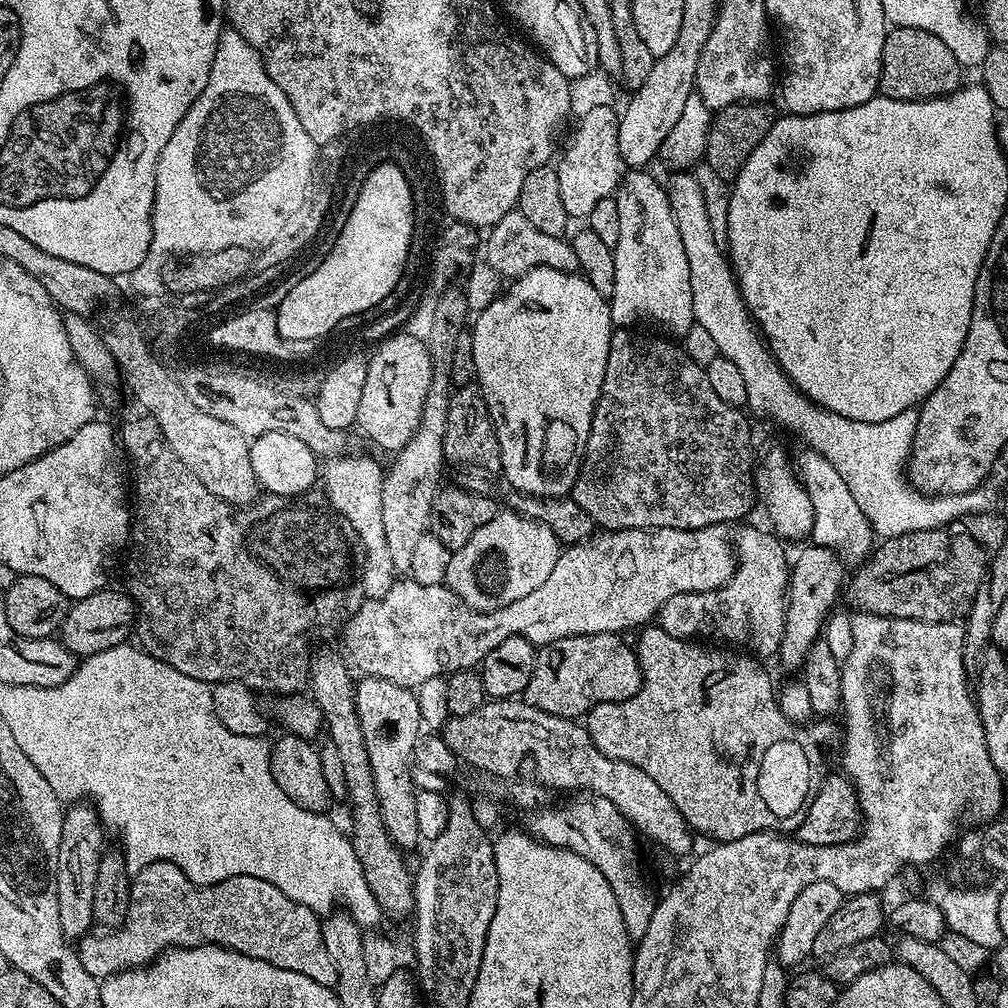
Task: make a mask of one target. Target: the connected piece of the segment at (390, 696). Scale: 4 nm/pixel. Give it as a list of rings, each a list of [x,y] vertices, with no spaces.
[[[364,676],[361,681],[356,684],[356,709],[374,774],[376,800],[380,803],[382,822],[388,836],[398,848],[407,850],[421,843],[414,807],[418,789],[412,769],[416,742],[422,735],[418,698],[413,689],[386,682],[377,676]]]

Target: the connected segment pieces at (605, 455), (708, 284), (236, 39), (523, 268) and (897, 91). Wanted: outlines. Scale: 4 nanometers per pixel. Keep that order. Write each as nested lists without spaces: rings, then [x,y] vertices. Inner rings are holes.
[[[620,326],[615,329],[610,338],[610,354],[606,358],[606,374],[604,375],[604,381],[602,382],[602,390],[600,391],[600,397],[596,403],[596,409],[594,410],[594,418],[592,419],[592,425],[590,426],[590,438],[586,442],[586,450],[584,451],[584,460],[580,463],[580,473],[576,479],[576,484],[573,486],[570,493],[571,499],[575,500],[576,505],[582,510],[598,514],[598,524],[601,529],[604,530],[626,530],[627,528],[677,528],[678,530],[694,530],[695,528],[705,528],[711,524],[726,524],[731,525],[732,520],[740,520],[748,511],[752,508],[752,503],[757,503],[758,495],[756,489],[756,473],[754,469],[757,466],[757,457],[752,457],[752,428],[748,425],[748,420],[743,415],[745,414],[741,409],[730,406],[726,402],[722,402],[722,398],[718,398],[718,394],[714,390],[714,386],[710,386],[710,378],[708,377],[705,365],[694,362],[684,352],[683,347],[679,343],[673,342],[671,339],[659,340],[656,336],[643,336],[642,333],[636,332],[640,330],[633,330],[628,326]]]
[[[680,170],[675,173],[676,176],[672,181],[667,181],[666,187],[668,189],[668,201],[672,207],[674,218],[678,222],[678,234],[682,234],[682,246],[686,250],[686,262],[690,262],[690,290],[694,298],[694,321],[706,329],[712,337],[714,343],[718,345],[718,350],[721,356],[726,357],[730,362],[734,362],[734,366],[738,366],[738,370],[742,373],[742,378],[746,381],[746,394],[748,395],[747,407],[753,408],[760,416],[765,416],[768,420],[773,420],[776,424],[782,424],[784,427],[789,428],[796,436],[801,436],[805,441],[803,442],[807,447],[814,449],[818,454],[822,454],[822,458],[826,458],[826,462],[830,462],[830,466],[834,466],[834,470],[838,470],[838,474],[842,474],[842,479],[846,482],[846,486],[850,486],[850,494],[854,494],[854,502],[858,502],[858,506],[862,506],[862,510],[866,514],[866,518],[872,524],[872,531],[877,537],[887,538],[890,536],[901,536],[902,534],[910,534],[911,532],[922,532],[930,530],[931,528],[943,528],[946,524],[952,524],[955,520],[962,520],[965,516],[973,514],[984,514],[989,511],[988,508],[992,503],[997,502],[998,496],[995,491],[993,493],[988,486],[981,486],[967,492],[966,494],[954,494],[953,496],[930,496],[923,492],[917,492],[912,487],[907,475],[906,469],[908,466],[908,457],[912,455],[912,443],[916,440],[916,427],[918,426],[918,418],[920,417],[919,411],[916,408],[910,410],[902,410],[902,414],[894,414],[894,418],[886,418],[886,422],[858,422],[846,418],[842,414],[834,414],[829,412],[828,409],[820,407],[819,404],[813,404],[795,384],[792,383],[791,378],[782,370],[782,366],[776,361],[775,356],[772,355],[763,335],[758,331],[758,325],[752,318],[751,312],[745,306],[743,298],[740,296],[740,286],[736,283],[736,274],[730,263],[729,257],[726,255],[725,249],[714,240],[713,231],[710,228],[709,215],[706,214],[706,203],[703,197],[703,191],[699,188],[699,183],[695,175],[688,170]]]
[[[228,30],[221,35],[218,50],[214,54],[214,66],[210,66],[210,78],[206,78],[206,90],[198,94],[198,98],[186,110],[182,122],[174,126],[174,134],[170,134],[170,142],[162,146],[162,154],[156,163],[156,206],[152,210],[152,248],[157,252],[180,252],[183,249],[215,249],[224,245],[237,244],[244,247],[246,244],[256,244],[271,238],[280,229],[282,216],[296,209],[300,204],[301,192],[304,192],[308,173],[314,171],[318,161],[318,145],[312,141],[310,134],[302,130],[302,122],[298,122],[298,114],[290,106],[290,98],[278,90],[274,78],[266,74],[260,53],[246,42],[246,38],[237,36]]]
[[[518,210],[507,212],[494,227],[487,229],[488,241],[483,241],[483,263],[488,264],[501,278],[525,276],[535,268],[553,268],[563,272],[576,272],[578,258],[574,254],[571,243],[564,236],[542,234]]]
[[[893,27],[884,39],[880,59],[879,91],[895,100],[936,100],[961,87],[962,69],[942,38],[917,28]]]

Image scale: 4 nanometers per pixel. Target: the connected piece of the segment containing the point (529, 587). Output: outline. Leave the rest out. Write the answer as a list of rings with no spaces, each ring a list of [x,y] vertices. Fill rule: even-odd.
[[[515,510],[507,511],[497,511],[486,526],[474,530],[470,542],[455,549],[450,566],[446,566],[444,584],[466,606],[479,612],[502,610],[502,606],[510,606],[510,602],[518,602],[518,598],[526,598],[526,594],[538,590],[553,572],[562,551],[559,538],[546,525]]]

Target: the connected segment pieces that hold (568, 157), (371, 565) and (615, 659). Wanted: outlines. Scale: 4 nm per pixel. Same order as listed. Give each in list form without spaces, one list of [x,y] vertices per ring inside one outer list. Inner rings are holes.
[[[612,104],[593,106],[579,117],[580,125],[572,136],[572,141],[564,148],[560,164],[555,165],[558,187],[562,194],[562,206],[566,206],[569,218],[586,218],[602,198],[612,196],[620,187],[622,173],[626,165],[618,150],[618,126],[620,112]]]
[[[341,454],[329,459],[322,468],[322,491],[341,521],[360,539],[364,547],[364,569],[360,572],[360,584],[369,600],[381,600],[397,579],[390,550],[386,550],[386,529],[382,527],[382,482],[385,469],[372,456],[348,456]]]
[[[603,632],[593,636],[571,636],[558,642],[541,647],[536,653],[536,669],[522,694],[522,699],[530,706],[546,714],[569,718],[587,717],[588,711],[602,702],[622,702],[638,694],[644,676],[640,672],[640,663],[635,647],[627,644],[619,635]]]

